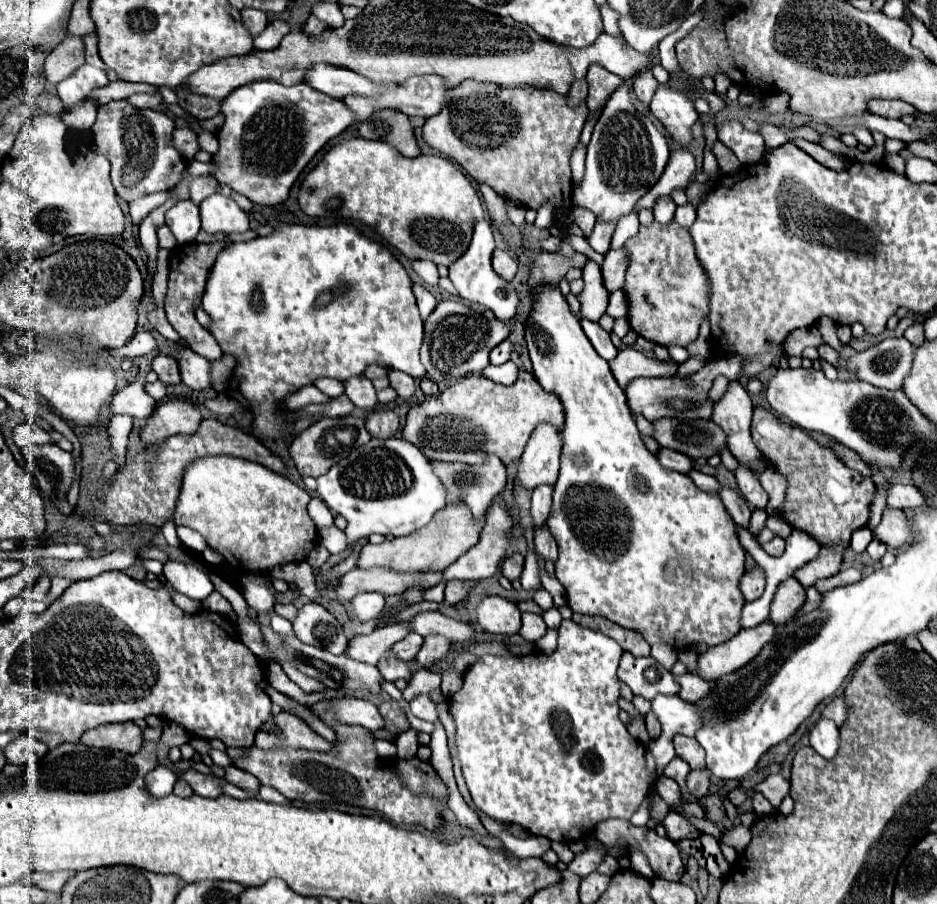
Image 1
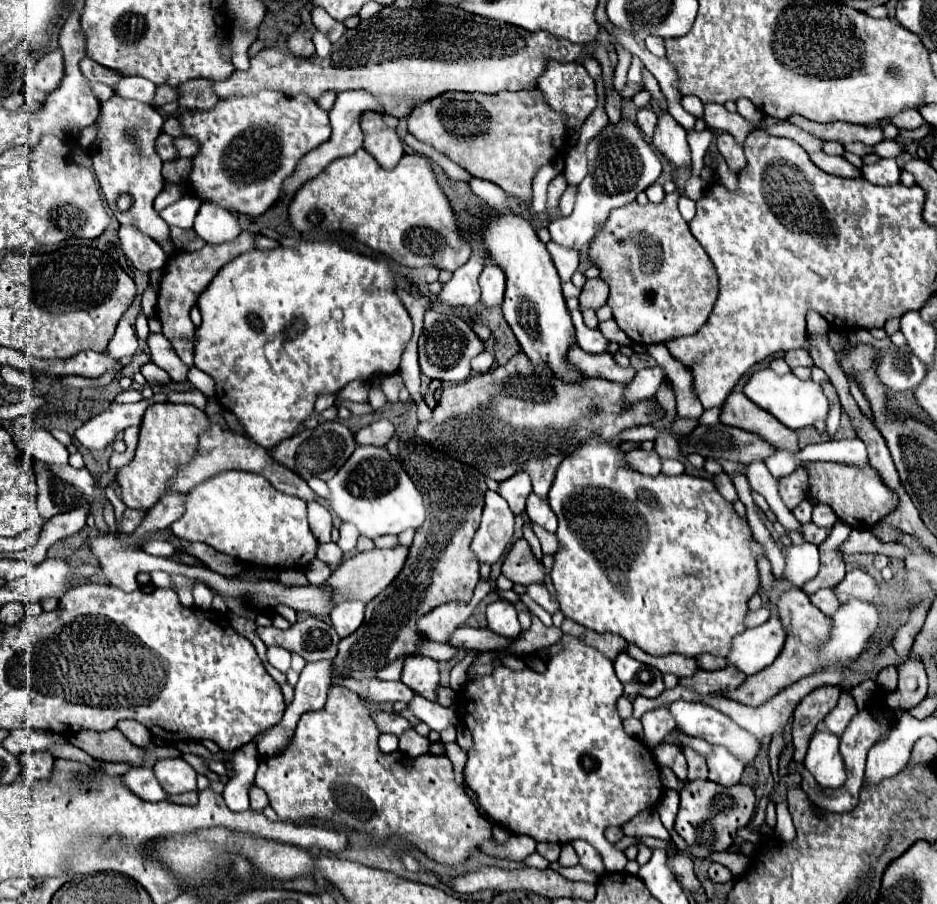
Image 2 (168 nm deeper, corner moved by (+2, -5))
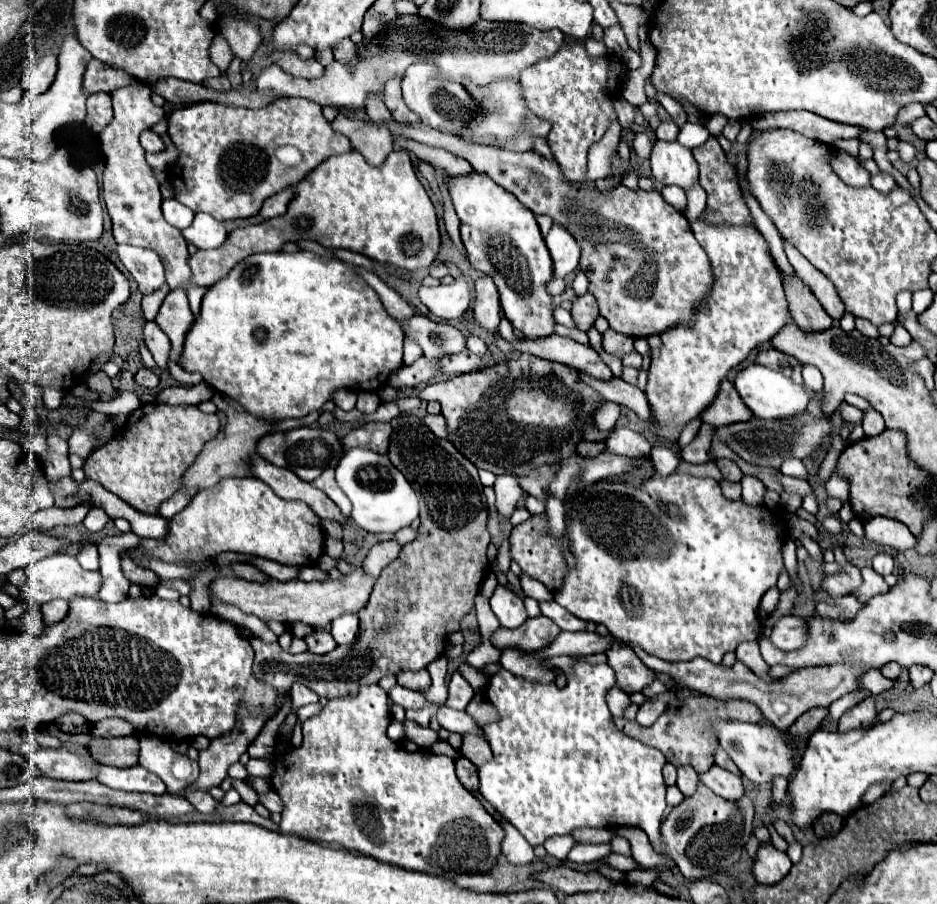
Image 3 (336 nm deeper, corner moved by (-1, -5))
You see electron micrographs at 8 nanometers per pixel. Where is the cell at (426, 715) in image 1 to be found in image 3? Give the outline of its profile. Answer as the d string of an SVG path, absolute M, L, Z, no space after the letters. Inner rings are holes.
M442 706L442 708L438 708L436 716L438 716L440 726L446 728L448 732L456 732L456 734L462 734L462 736L464 734L476 734L476 736L486 738L484 730L478 726L478 722L462 710L452 710L448 706Z

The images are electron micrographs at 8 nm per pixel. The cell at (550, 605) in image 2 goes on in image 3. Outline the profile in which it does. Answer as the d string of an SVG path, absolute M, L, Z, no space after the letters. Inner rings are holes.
M540 602L542 614L548 616L552 622L556 622L562 630L570 630L570 632L580 632L586 628L586 622L576 618L574 614L570 614L566 608L560 608L560 604L552 602Z

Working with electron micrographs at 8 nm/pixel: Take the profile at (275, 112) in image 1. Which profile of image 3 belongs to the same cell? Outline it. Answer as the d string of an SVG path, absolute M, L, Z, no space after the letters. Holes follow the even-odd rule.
M278 98L278 102L260 110L198 102L172 112L172 128L168 120L168 134L170 132L170 138L178 148L178 160L168 170L174 198L190 206L194 212L212 214L220 222L258 214L268 196L284 190L286 186L294 186L326 158L352 150L350 140L344 134L334 132L330 122L322 116L320 104L306 98Z

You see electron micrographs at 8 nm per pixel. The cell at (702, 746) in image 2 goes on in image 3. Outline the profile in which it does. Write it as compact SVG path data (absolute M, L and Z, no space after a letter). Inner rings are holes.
M718 748L718 752L716 752L716 764L718 764L720 768L724 768L724 770L730 770L730 772L736 772L738 776L742 776L740 770L736 770L736 764L728 758L728 754L726 754L722 748Z

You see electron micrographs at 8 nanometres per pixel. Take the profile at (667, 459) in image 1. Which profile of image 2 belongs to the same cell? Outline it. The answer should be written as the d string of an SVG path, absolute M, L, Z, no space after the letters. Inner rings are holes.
M641 448L639 450L631 450L625 456L625 460L629 462L629 466L633 466L635 470L639 470L643 474L649 474L649 476L661 474L661 456L655 450L651 450L651 452L641 450Z

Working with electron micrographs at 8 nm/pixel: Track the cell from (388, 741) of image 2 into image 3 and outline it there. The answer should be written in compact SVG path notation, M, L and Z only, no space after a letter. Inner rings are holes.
M392 719L387 729L387 735L392 738L392 740L396 740L396 742L402 742L402 738L405 737L403 723Z

